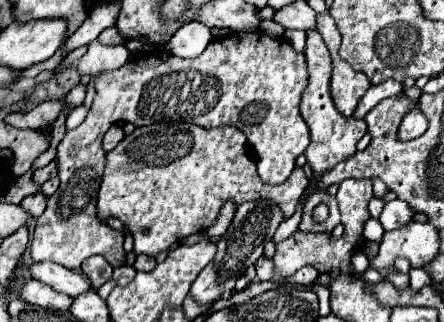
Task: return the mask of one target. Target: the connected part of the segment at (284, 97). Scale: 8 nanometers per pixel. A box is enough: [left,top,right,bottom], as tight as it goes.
[31,32,309,270]

